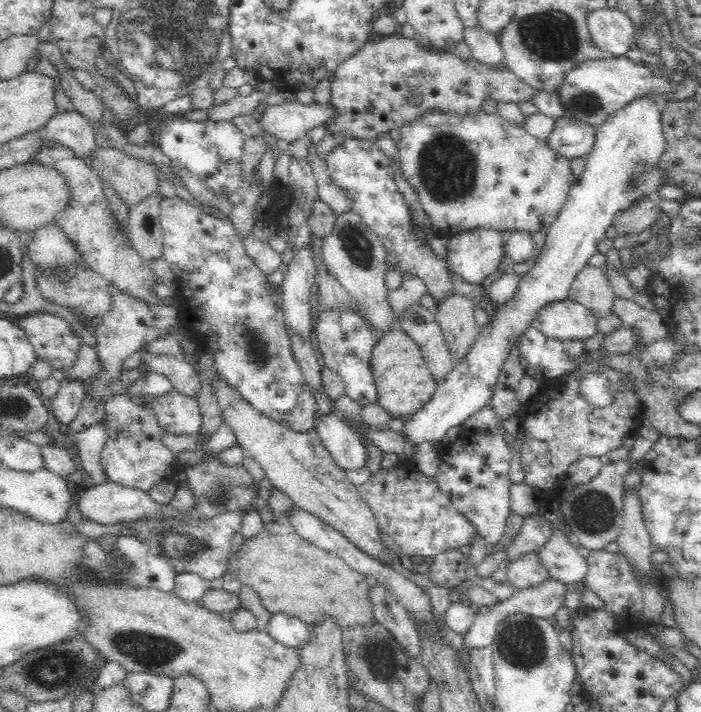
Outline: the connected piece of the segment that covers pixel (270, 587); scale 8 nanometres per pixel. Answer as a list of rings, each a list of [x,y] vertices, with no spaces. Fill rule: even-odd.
[[[273,520],[265,525],[258,534],[243,542],[232,565],[236,567],[237,577],[242,584],[252,586],[259,594],[261,604],[272,614],[298,616],[317,628],[321,628],[329,620],[333,626],[342,631],[356,626],[374,628],[377,624],[374,618],[374,601],[372,601],[373,587],[368,584],[366,575],[348,567],[336,554],[327,552],[308,539],[304,539],[290,523],[278,523]]]

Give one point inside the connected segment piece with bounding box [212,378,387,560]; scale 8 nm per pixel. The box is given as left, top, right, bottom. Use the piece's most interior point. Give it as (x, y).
(298, 465)

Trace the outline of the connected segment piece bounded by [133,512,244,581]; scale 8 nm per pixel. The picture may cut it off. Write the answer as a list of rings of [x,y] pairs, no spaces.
[[[228,512],[214,516],[200,524],[180,524],[173,520],[146,520],[134,522],[135,534],[152,543],[164,546],[165,552],[174,557],[176,571],[196,571],[209,581],[223,577],[230,564],[232,538],[241,532],[244,513]]]

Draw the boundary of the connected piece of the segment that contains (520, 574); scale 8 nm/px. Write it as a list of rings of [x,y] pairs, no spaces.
[[[543,546],[526,552],[508,565],[507,578],[515,589],[525,589],[542,584],[550,578],[550,570],[542,559]]]

